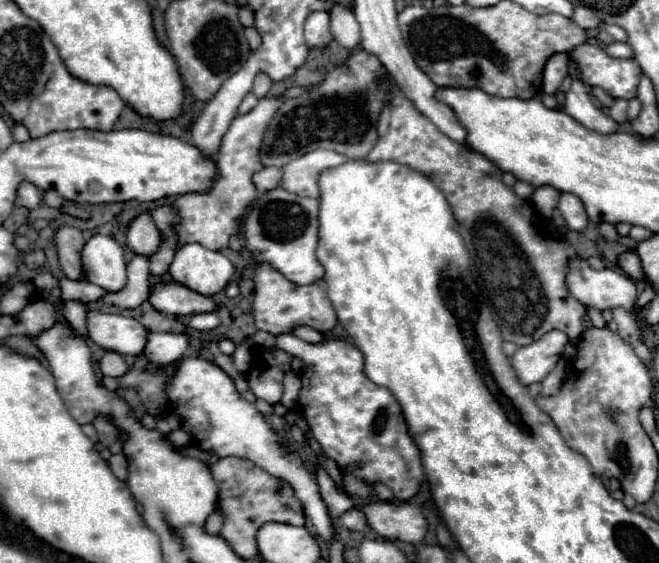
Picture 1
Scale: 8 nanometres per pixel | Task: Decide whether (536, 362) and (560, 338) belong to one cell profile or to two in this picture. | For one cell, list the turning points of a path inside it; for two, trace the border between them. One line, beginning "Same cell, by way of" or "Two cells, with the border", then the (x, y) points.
Same cell, by way of (537, 358)

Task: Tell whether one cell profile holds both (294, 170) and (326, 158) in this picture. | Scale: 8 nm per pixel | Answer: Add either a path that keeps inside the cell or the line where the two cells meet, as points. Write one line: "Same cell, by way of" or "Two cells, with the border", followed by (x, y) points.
Same cell, by way of (309, 164)

